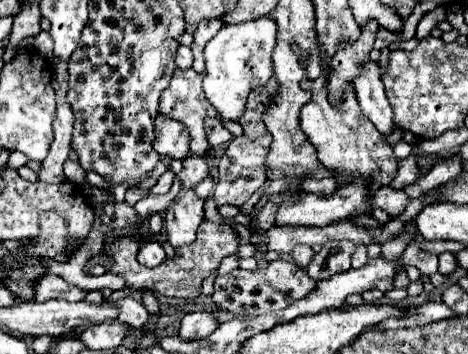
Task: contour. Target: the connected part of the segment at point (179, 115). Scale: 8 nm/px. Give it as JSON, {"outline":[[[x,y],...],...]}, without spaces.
{"outline":[[[177,70],[169,88],[163,92],[159,102],[159,112],[183,122],[191,134],[189,154],[207,154],[209,142],[205,138],[203,120],[207,116],[217,116],[215,106],[203,96],[201,76],[195,70]]]}

